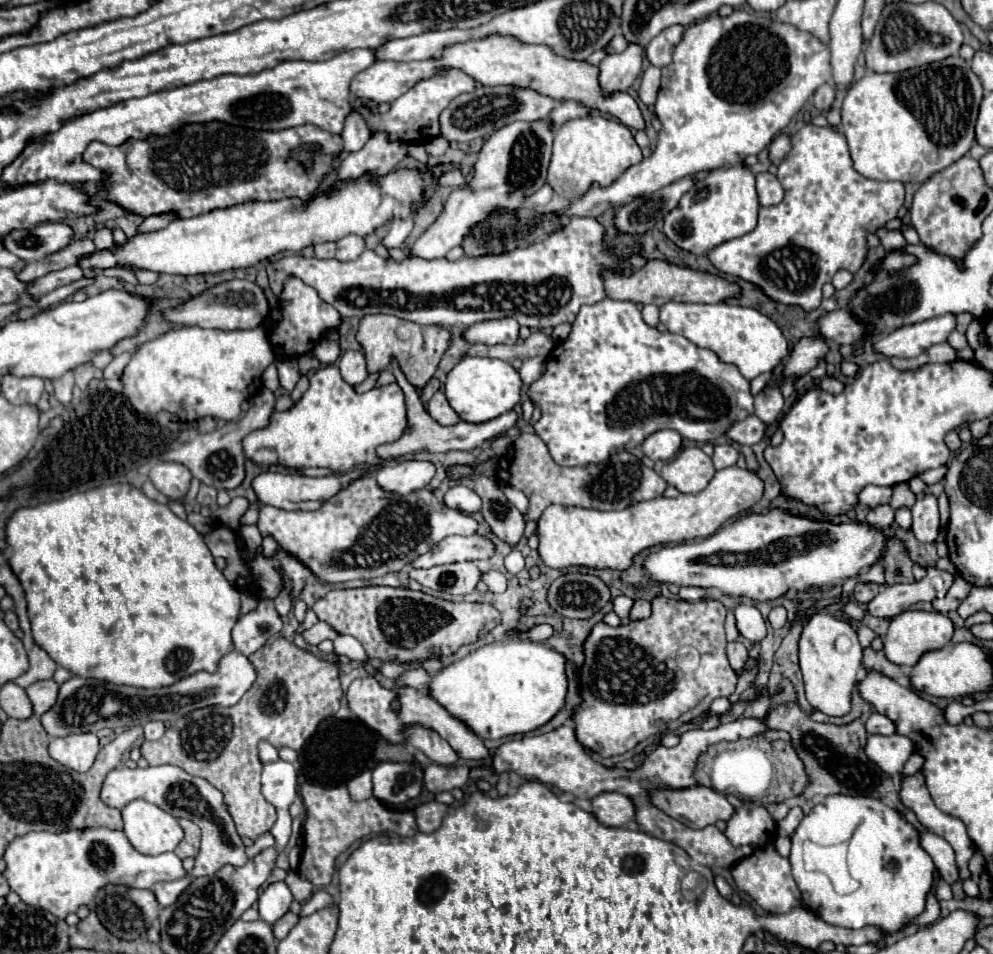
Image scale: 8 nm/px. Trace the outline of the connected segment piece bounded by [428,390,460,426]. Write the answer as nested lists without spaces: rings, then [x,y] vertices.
[[[438,390],[438,392],[430,398],[430,402],[428,402],[428,414],[430,414],[436,422],[440,422],[440,424],[444,424],[444,426],[452,426],[452,424],[456,424],[456,422],[460,420],[460,416],[450,408],[450,404],[448,404],[448,400],[446,400],[446,396],[444,396],[442,390]]]

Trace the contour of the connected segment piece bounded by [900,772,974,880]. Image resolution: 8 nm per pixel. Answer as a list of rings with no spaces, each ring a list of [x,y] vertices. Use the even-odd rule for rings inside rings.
[[[920,772],[914,776],[902,778],[900,800],[904,802],[904,806],[908,806],[916,814],[916,818],[920,820],[920,824],[924,828],[942,836],[954,848],[956,864],[960,870],[960,880],[972,878],[968,870],[968,862],[974,854],[974,844],[966,834],[966,826],[962,820],[948,816],[936,808],[936,804],[932,802],[932,798],[926,790],[924,776]]]

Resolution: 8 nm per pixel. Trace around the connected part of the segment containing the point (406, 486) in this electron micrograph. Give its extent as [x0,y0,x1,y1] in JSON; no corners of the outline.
[376,460,434,496]

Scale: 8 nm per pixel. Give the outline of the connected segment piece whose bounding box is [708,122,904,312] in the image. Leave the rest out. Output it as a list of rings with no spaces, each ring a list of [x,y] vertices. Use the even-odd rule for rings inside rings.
[[[810,122],[792,136],[792,148],[778,166],[776,176],[786,192],[784,200],[778,206],[762,206],[758,226],[752,232],[716,246],[708,258],[718,270],[754,282],[772,300],[782,304],[798,304],[810,312],[820,306],[822,284],[830,282],[838,270],[844,268],[858,272],[862,268],[868,254],[866,236],[876,234],[888,220],[896,218],[900,206],[904,204],[904,184],[864,178],[852,166],[848,144],[842,132],[818,128]]]

